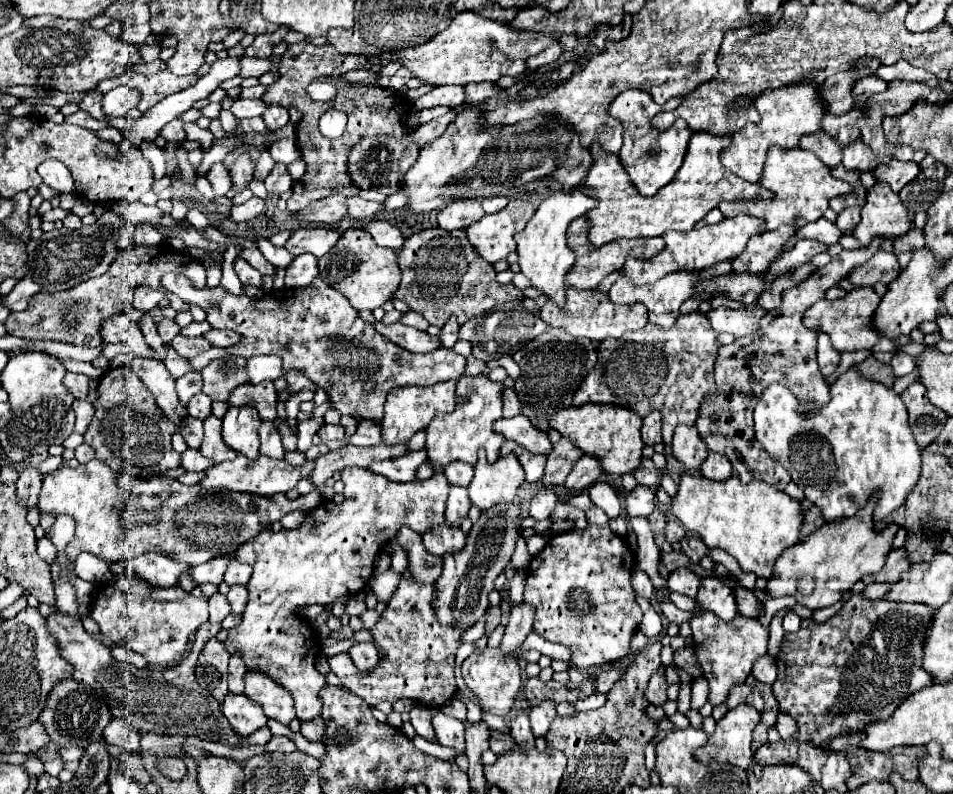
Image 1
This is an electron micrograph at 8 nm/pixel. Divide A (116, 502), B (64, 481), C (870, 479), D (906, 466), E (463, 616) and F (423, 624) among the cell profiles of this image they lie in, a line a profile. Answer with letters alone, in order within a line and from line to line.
A B
C D
E
F

